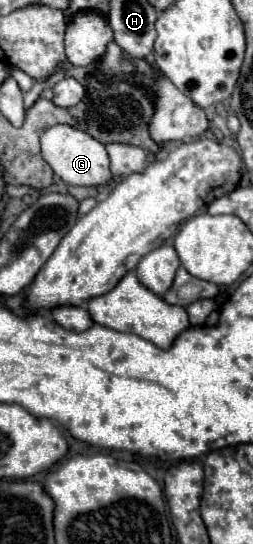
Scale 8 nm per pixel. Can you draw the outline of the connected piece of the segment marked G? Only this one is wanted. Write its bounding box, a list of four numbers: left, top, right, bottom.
[41,125,113,187]

